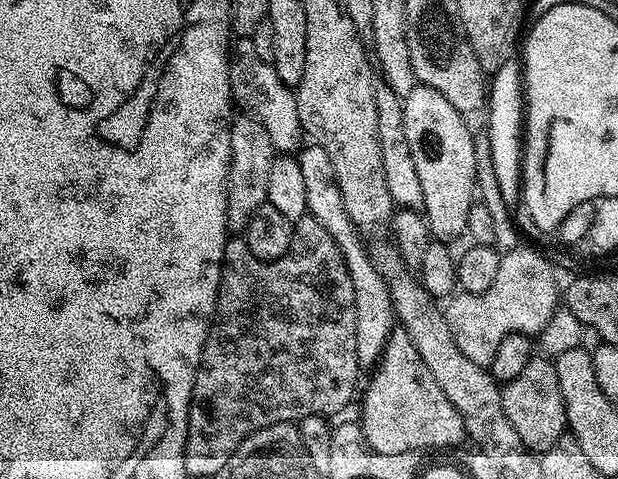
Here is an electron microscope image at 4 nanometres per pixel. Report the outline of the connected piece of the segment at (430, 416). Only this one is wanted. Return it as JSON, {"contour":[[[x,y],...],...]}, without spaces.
{"contour":[[[402,328],[393,329],[380,361],[371,371],[368,387],[363,387],[364,407],[358,415],[371,453],[392,455],[394,452],[418,450],[427,452],[431,446],[456,446],[465,441],[462,416],[446,400],[446,392],[438,388],[438,380],[430,376],[426,360],[418,356],[414,340]]]}

